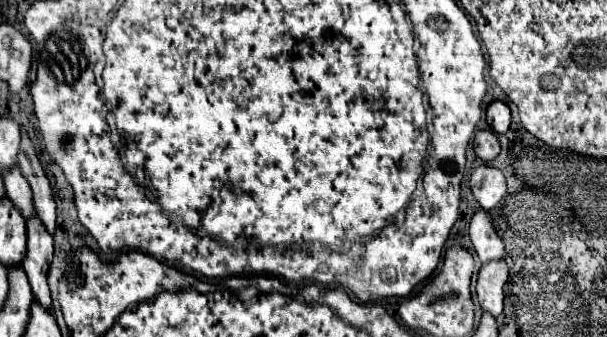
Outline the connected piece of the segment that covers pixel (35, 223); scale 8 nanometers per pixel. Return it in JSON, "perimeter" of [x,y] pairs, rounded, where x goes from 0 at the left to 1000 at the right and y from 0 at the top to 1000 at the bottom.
{"perimeter":[[[63,638],[49,644],[49,656],[43,656],[43,697],[46,697],[46,721],[43,721],[43,757],[36,769],[36,792],[43,798],[56,881],[76,917],[82,917],[86,887],[82,887],[76,816],[79,816],[79,792],[86,774],[86,745],[89,745],[86,721],[89,715]]]}

